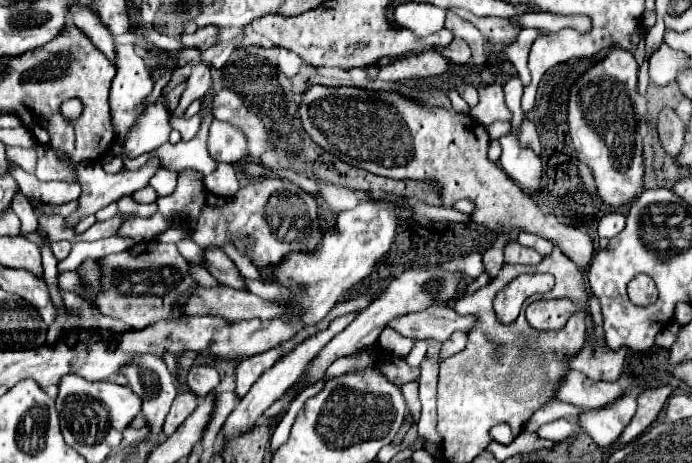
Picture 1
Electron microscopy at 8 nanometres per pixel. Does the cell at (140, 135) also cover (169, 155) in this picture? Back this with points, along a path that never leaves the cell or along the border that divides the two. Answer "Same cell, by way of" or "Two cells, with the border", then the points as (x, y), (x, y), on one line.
Two cells, with the border (123, 142), (127, 158), (133, 159), (156, 150), (169, 141)

